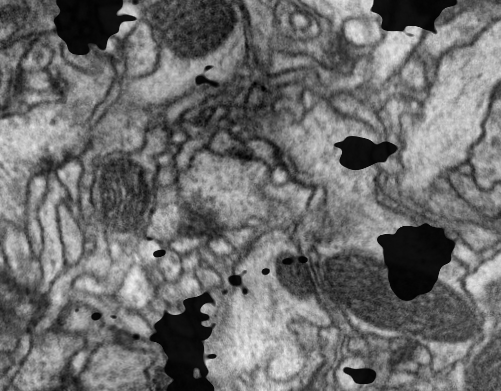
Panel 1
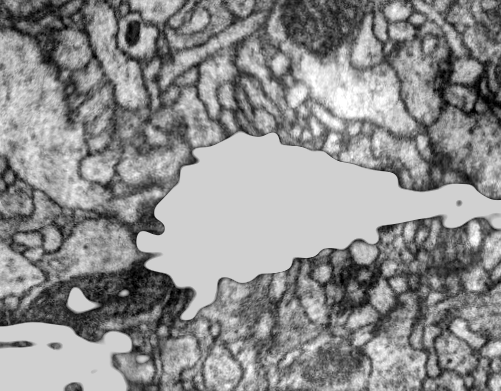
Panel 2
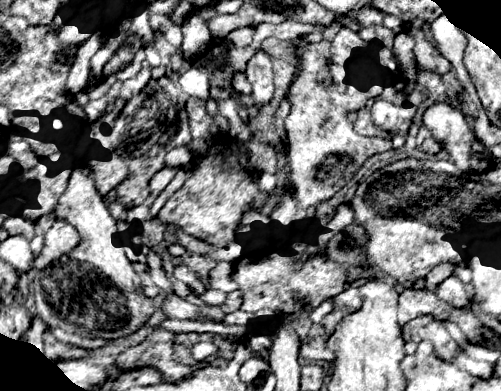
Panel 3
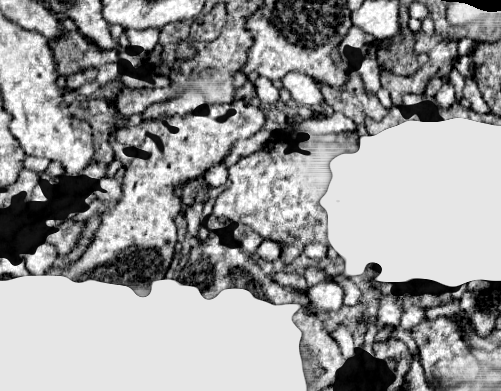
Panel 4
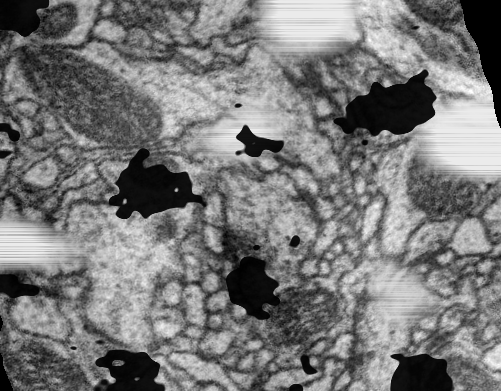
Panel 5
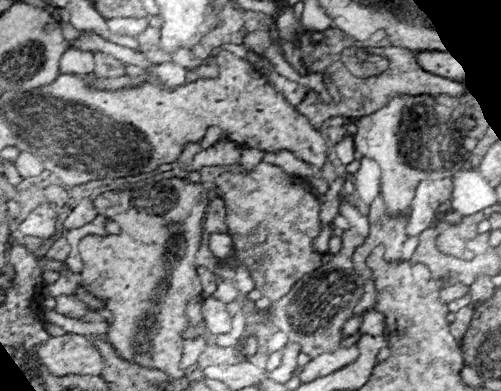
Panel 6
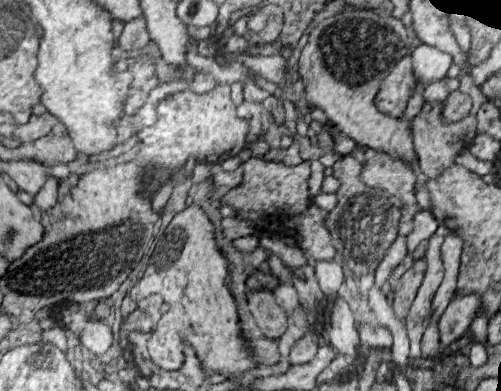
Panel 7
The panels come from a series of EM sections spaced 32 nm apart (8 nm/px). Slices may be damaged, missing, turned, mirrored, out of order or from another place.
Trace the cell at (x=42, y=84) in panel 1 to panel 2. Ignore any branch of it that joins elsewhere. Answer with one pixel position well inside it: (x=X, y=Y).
(x=464, y=72)

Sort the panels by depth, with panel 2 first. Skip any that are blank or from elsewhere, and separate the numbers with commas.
2, 3, 7, 1, 5, 6, 4

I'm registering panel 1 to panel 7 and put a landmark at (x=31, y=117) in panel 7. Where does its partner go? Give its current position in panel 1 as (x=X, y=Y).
(x=472, y=180)

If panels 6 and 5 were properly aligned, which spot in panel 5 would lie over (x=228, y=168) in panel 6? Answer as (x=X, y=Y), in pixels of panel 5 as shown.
(x=234, y=162)

